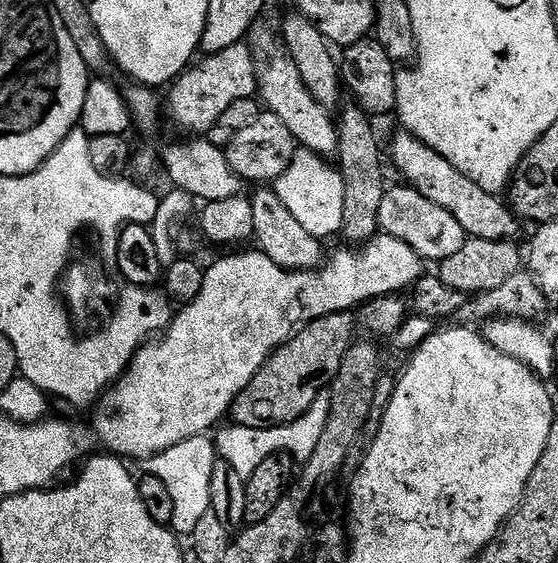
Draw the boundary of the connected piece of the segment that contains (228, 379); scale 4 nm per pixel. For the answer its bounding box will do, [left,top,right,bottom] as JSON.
[91,232,425,459]

